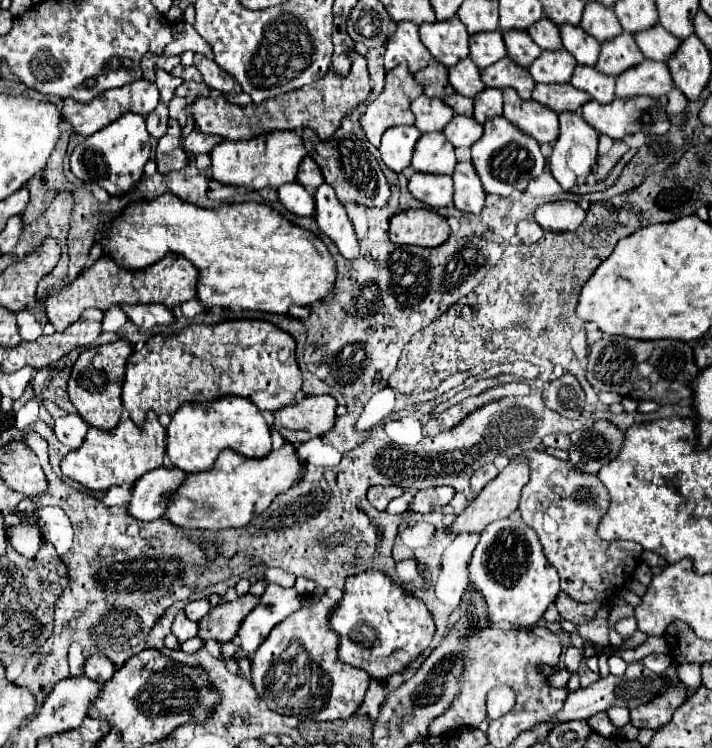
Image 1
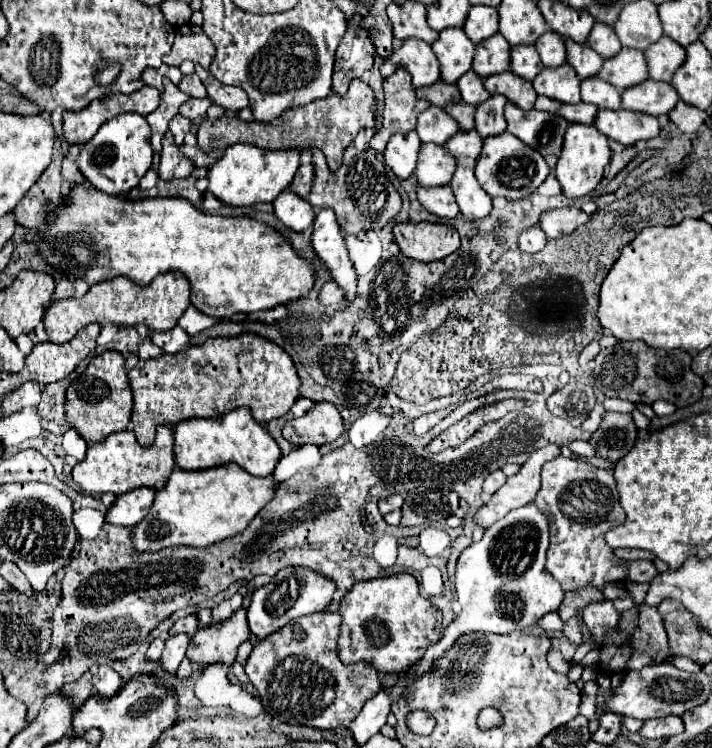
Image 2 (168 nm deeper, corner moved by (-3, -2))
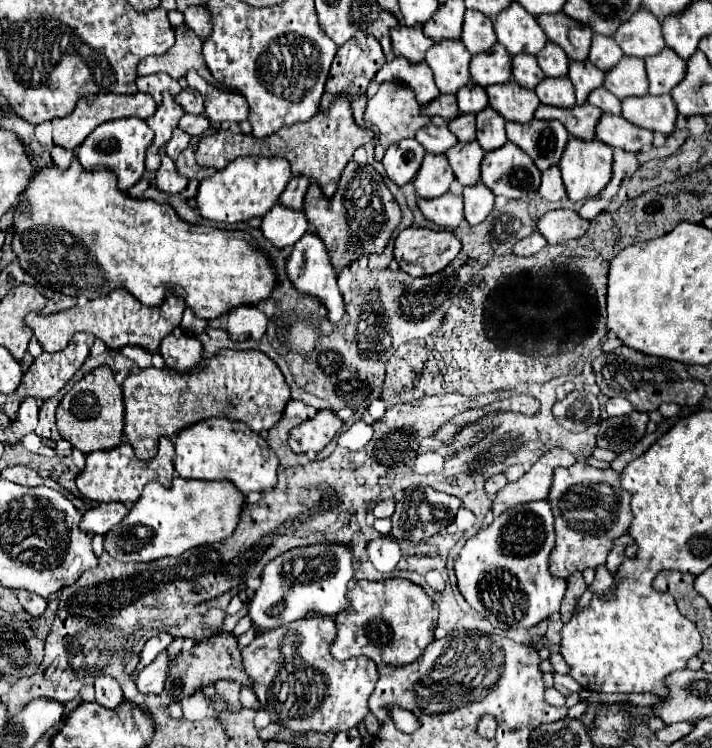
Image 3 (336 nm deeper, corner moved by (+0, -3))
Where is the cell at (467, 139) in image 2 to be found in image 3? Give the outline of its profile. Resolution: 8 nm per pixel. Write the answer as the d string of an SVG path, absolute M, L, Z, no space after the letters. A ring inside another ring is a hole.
M459 142L449 152L445 152L455 178L463 186L473 186L479 182L479 166L485 150L477 142Z

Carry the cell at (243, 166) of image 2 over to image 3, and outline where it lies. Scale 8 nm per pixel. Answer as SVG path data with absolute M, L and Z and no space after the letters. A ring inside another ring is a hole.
M245 156L229 164L229 168L219 170L215 176L201 180L197 190L197 208L201 218L213 222L247 222L251 218L263 218L279 200L279 194L285 190L291 180L289 162L281 158L263 158L263 156Z

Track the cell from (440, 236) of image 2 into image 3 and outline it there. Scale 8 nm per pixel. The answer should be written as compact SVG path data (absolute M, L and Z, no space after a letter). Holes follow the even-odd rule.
M405 228L395 240L395 260L411 276L431 276L455 260L461 242L449 230Z

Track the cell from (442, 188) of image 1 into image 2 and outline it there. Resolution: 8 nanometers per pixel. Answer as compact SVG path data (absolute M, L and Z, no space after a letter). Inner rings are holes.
M448 185L444 187L418 187L418 201L422 207L438 217L458 217L458 203L454 199L454 193Z

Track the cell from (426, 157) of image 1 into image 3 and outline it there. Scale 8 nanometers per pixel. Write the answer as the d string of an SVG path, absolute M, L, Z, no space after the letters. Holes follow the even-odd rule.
M427 154L413 180L413 186L415 186L415 192L419 198L437 198L449 190L453 180L455 180L455 176L453 176L445 156Z

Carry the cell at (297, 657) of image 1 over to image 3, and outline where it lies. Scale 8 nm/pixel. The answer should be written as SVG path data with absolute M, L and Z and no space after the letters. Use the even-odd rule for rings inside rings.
M315 616L285 624L273 632L261 632L243 652L243 666L253 680L253 690L269 712L271 722L287 726L291 732L343 732L355 728L369 712L367 700L377 684L377 666L365 656L349 658L345 662L333 660L329 644L335 638L335 622L327 616Z

